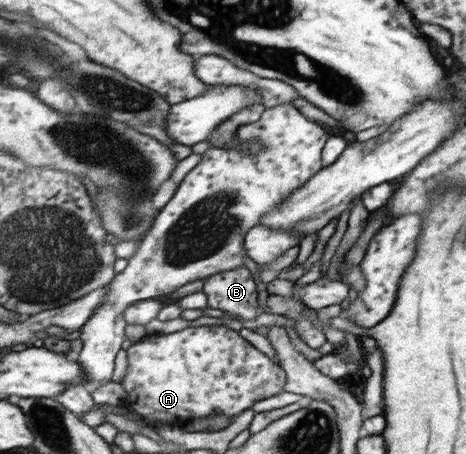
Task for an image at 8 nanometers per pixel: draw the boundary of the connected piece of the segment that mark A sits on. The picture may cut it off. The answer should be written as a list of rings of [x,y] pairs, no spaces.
[[[223,325],[186,327],[168,335],[145,335],[128,349],[129,367],[121,385],[127,391],[123,406],[134,411],[150,425],[181,425],[197,417],[211,415],[241,415],[251,409],[257,401],[269,399],[281,393],[287,385],[287,375],[265,353],[261,353],[238,331]]]

